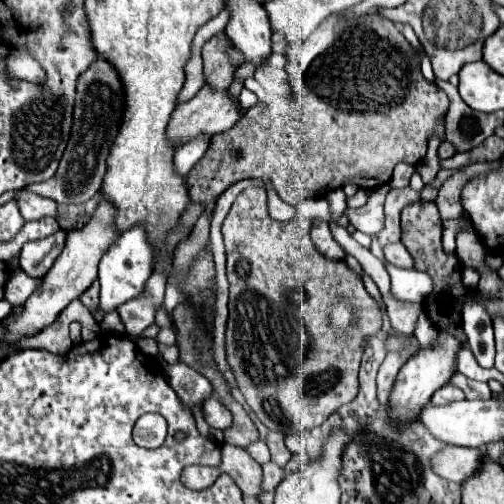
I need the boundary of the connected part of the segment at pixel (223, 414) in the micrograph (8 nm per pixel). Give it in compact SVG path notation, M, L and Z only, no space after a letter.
M207 397L205 399L203 417L215 429L227 429L231 425L231 413L215 397Z

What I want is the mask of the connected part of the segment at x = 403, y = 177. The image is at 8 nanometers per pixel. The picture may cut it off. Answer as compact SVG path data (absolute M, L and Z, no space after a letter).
M399 163L399 165L395 167L395 171L393 171L393 177L391 177L389 185L391 185L391 187L405 187L405 185L409 185L409 179L411 179L413 171L415 171L413 165L409 165L409 163Z

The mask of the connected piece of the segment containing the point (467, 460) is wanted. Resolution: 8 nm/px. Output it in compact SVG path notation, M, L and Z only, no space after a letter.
M445 445L443 449L439 449L433 455L431 469L433 469L433 473L437 473L439 477L443 477L447 481L461 483L469 475L475 473L475 469L481 463L481 457L483 457L483 453L479 449Z

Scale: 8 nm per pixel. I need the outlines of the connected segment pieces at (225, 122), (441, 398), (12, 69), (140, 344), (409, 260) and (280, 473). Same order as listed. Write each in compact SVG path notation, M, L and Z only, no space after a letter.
M203 87L191 101L179 105L171 119L169 119L169 125L167 125L167 139L181 147L201 135L205 137L213 137L215 133L221 133L225 129L231 129L231 125L235 125L239 119L239 109L235 107L235 101L229 97L229 93L219 93L219 91L213 91L209 87Z
M445 385L445 387L441 387L439 391L435 391L435 395L431 397L431 403L433 405L449 405L449 403L453 403L453 401L461 401L465 395L463 395L463 391L459 389L459 387L455 387L455 385Z
M11 51L11 55L7 59L9 59L9 73L11 73L11 77L27 79L27 81L43 81L45 73L37 65L37 61L33 61L33 57L29 57L25 53L13 53Z
M140 338L137 342L137 348L143 354L153 357L157 356L159 352L157 340L153 338Z
M395 243L395 245L387 245L385 247L385 257L391 265L403 267L403 269L413 269L413 257L409 255L409 251L405 249L405 245Z
M265 463L263 465L263 481L261 481L261 489L263 491L275 491L275 487L279 485L279 481L285 477L285 471L281 467L277 467L275 463Z

